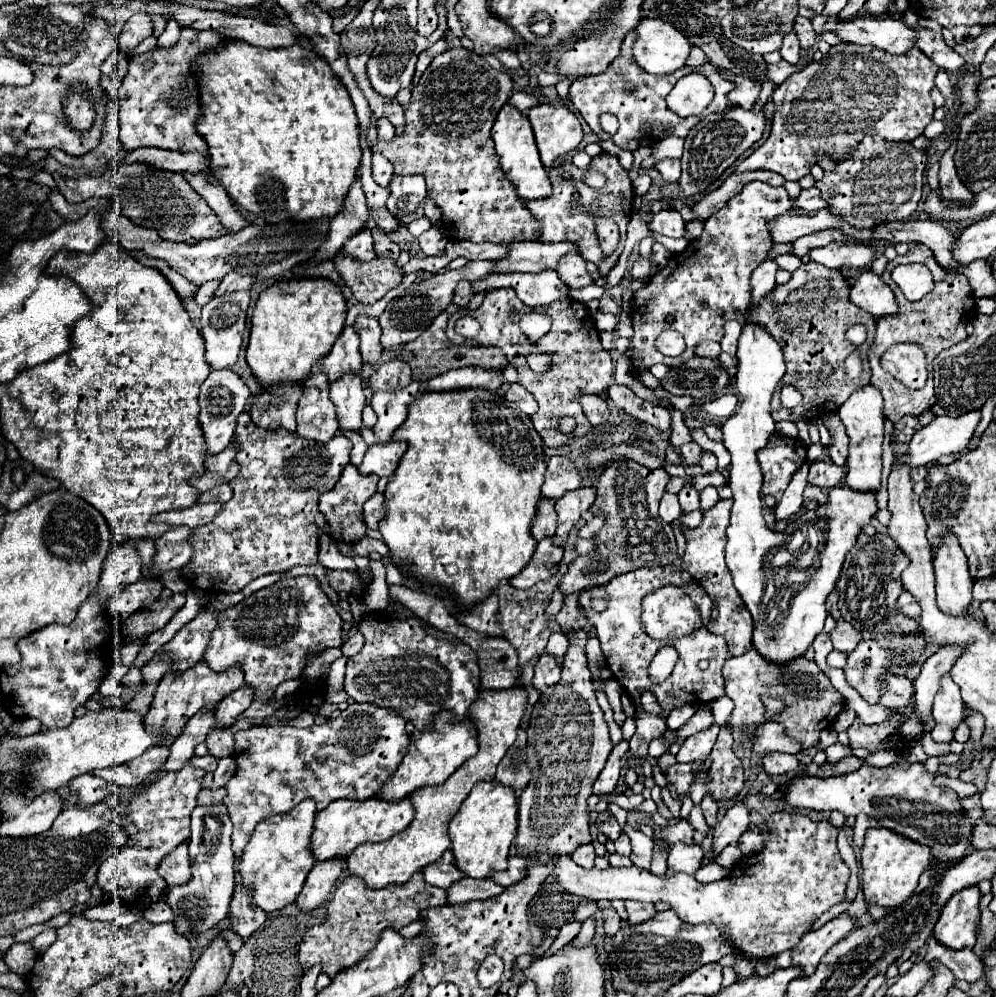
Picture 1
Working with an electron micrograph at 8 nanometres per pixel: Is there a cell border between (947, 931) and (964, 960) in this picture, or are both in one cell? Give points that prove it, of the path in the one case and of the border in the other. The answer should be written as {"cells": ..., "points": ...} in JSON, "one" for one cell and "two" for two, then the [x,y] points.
{"cells":"two","points":[[932,935],[936,938],[936,941],[938,941],[938,943],[944,944],[944,947],[952,948],[953,950],[962,950],[965,948],[972,949]]}

